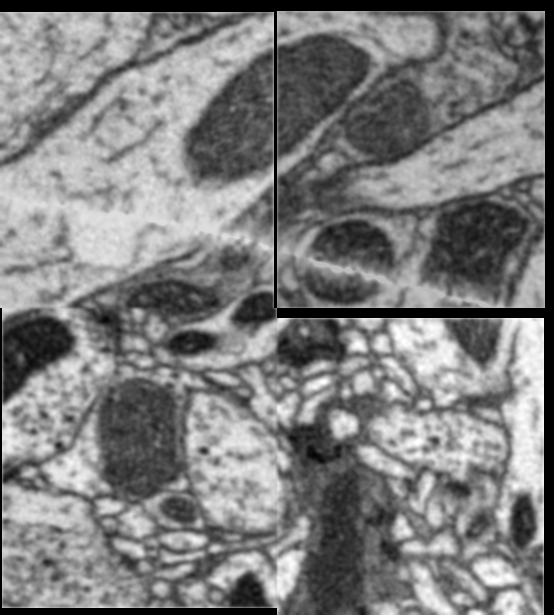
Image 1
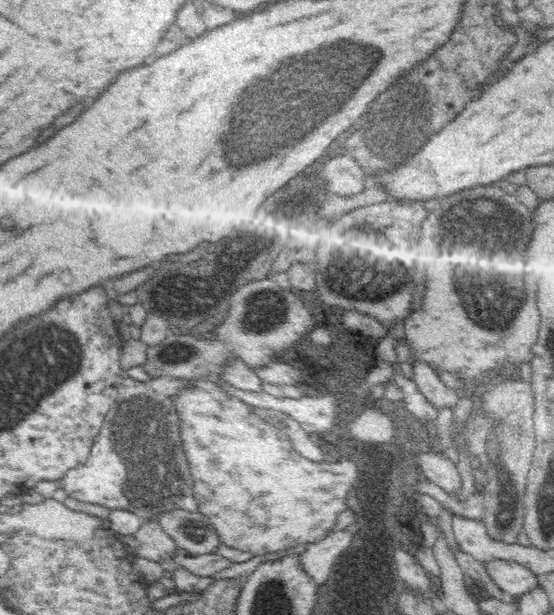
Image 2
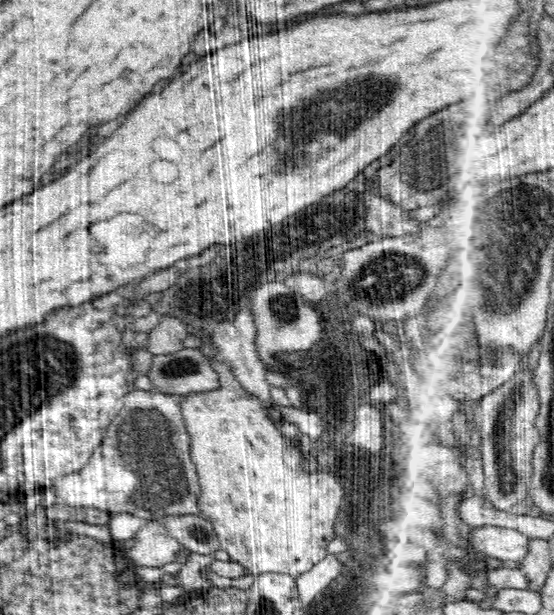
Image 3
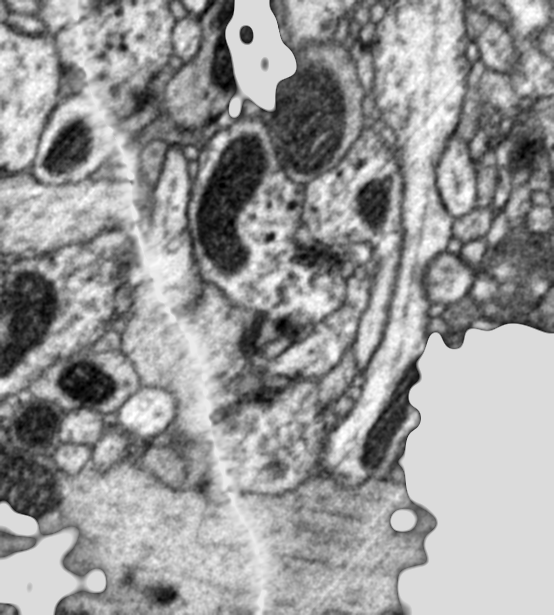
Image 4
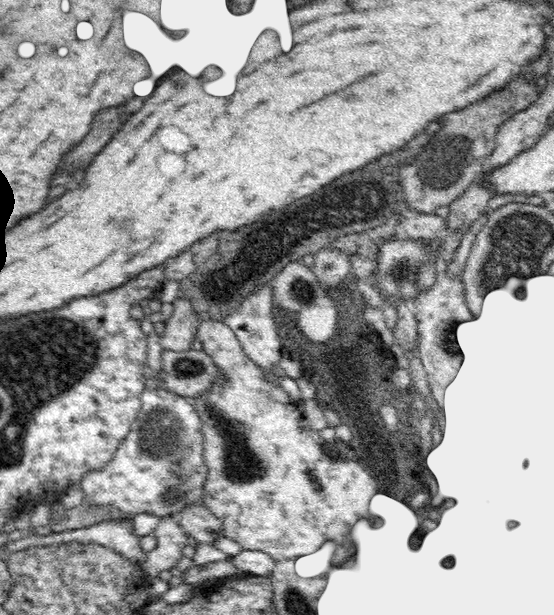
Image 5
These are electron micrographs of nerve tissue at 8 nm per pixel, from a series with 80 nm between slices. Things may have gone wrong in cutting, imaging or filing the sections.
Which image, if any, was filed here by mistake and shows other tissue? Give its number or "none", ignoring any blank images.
4

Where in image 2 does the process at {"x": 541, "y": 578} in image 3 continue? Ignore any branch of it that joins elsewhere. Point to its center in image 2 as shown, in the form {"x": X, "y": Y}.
{"x": 533, "y": 608}

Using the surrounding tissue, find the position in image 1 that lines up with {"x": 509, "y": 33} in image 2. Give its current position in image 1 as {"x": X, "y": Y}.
{"x": 522, "y": 69}

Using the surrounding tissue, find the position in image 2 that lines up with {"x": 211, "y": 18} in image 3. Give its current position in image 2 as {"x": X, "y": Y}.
{"x": 206, "y": 3}

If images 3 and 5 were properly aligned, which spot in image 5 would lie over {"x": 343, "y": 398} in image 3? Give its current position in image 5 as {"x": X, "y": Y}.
{"x": 349, "y": 385}

